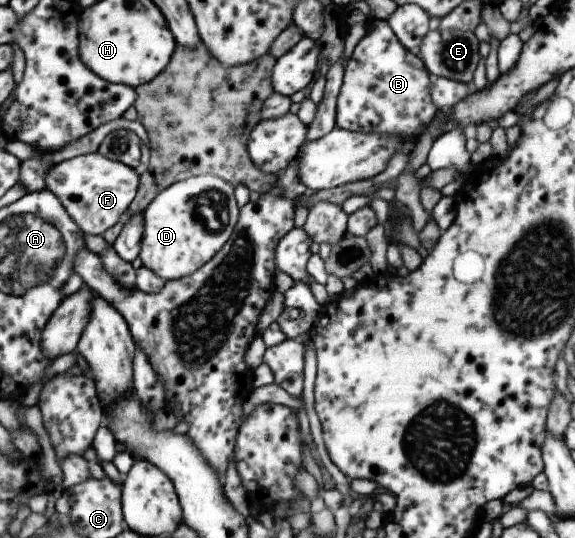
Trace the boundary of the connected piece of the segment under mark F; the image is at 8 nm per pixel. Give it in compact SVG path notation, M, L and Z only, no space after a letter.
M97 152L56 163L46 175L45 181L47 189L59 200L81 232L102 236L126 217L139 187L139 175L140 171L107 159Z

